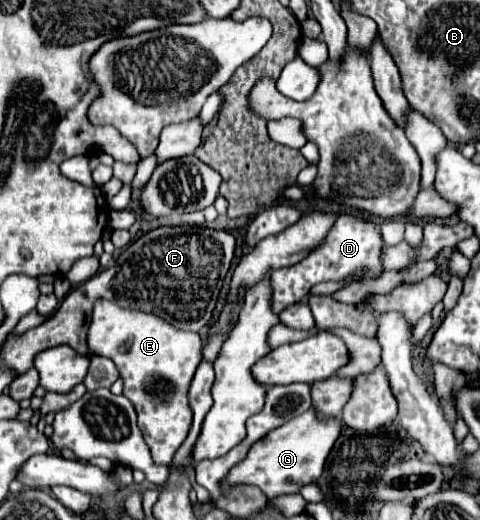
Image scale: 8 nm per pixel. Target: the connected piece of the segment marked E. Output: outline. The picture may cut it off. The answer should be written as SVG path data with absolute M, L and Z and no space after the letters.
M95 300L91 324L89 324L89 332L87 332L87 346L93 356L109 356L115 362L115 366L121 374L121 380L123 380L123 396L127 396L131 400L131 404L135 406L137 424L151 450L153 462L167 466L173 460L173 454L177 452L177 448L187 438L187 432L191 428L193 412L191 412L187 394L189 394L189 384L193 380L193 374L195 374L199 362L203 360L201 336L195 332L179 330L173 324L159 320L159 316L155 316L155 314L119 308L111 300Z

